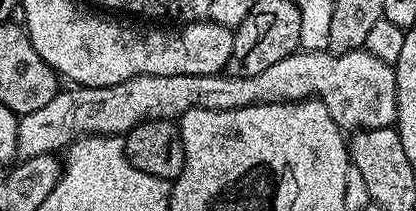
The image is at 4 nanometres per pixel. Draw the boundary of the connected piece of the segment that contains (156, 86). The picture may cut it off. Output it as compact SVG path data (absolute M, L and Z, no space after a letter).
M297 50L289 54L286 58L282 58L282 62L274 62L274 66L262 70L262 74L250 74L250 78L242 78L241 76L230 76L227 74L142 74L138 78L126 78L126 82L118 82L114 86L98 86L97 88L85 88L83 86L68 86L56 93L54 98L50 98L50 102L46 102L46 106L41 106L39 110L34 110L30 114L19 117L20 125L18 126L18 142L16 143L17 157L29 160L38 154L53 154L59 153L61 150L67 149L69 146L76 143L83 136L114 136L117 134L126 134L134 126L138 126L147 120L171 120L179 121L182 114L186 114L186 110L238 110L246 106L254 106L255 104L285 104L291 100L321 100L326 106L326 110L330 110L330 118L334 118L334 122L341 130L359 130L361 128L390 128L395 125L396 111L398 110L398 102L396 101L396 69L393 65L382 62L382 58L374 58L374 54L357 50L355 52L341 52L333 54L331 51L309 52L307 50Z

